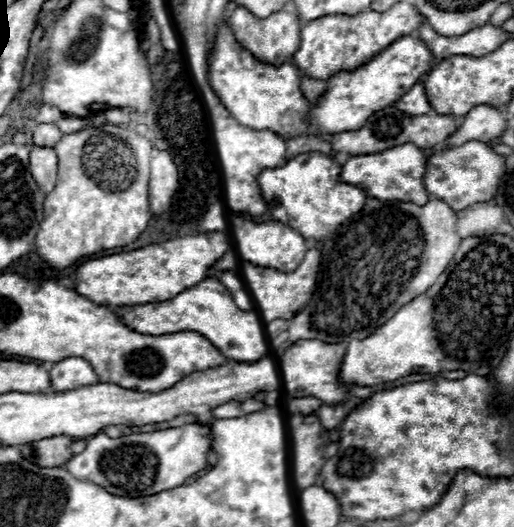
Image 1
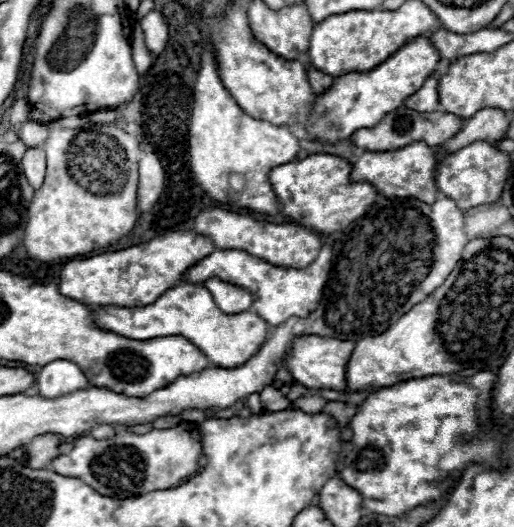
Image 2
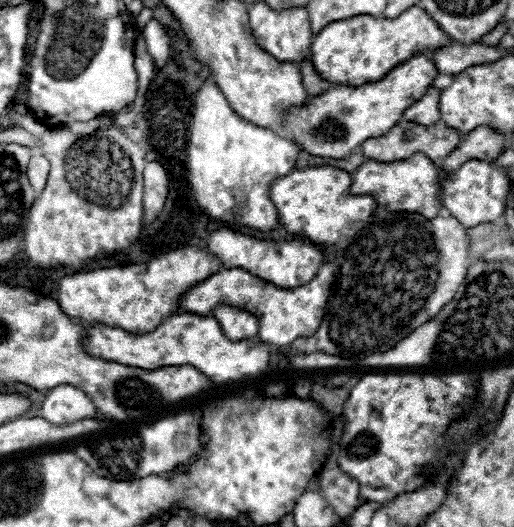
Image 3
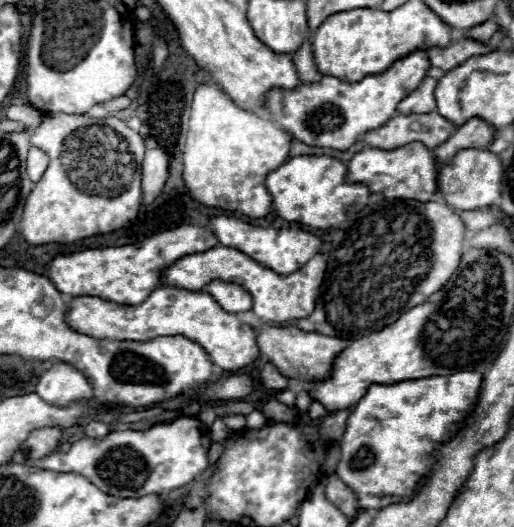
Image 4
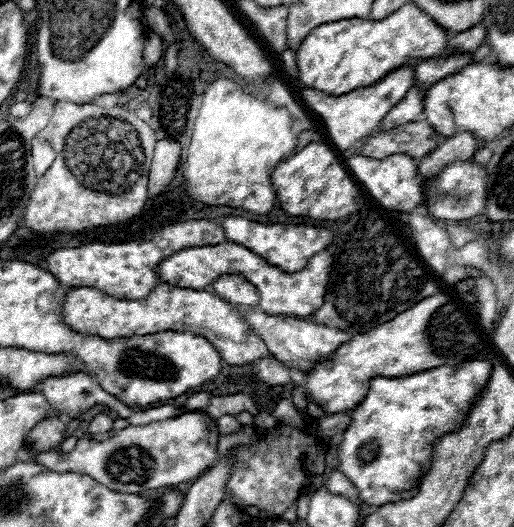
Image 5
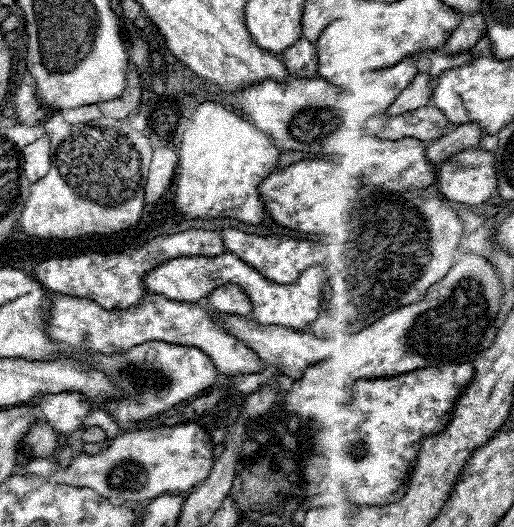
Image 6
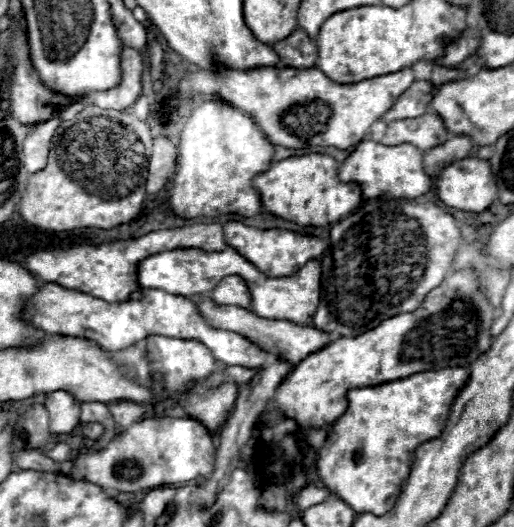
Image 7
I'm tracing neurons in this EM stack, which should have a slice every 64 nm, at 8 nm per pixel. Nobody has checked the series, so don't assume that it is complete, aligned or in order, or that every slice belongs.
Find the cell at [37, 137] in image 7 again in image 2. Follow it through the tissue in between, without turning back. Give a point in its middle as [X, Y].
[34, 160]

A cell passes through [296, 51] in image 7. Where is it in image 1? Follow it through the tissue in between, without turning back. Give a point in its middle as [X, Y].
[313, 90]

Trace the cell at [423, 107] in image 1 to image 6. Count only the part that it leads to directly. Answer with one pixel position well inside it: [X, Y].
[419, 94]

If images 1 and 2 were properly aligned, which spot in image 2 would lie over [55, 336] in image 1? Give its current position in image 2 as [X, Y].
[45, 338]

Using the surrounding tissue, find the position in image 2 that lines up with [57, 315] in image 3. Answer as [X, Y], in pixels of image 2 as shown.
[52, 295]

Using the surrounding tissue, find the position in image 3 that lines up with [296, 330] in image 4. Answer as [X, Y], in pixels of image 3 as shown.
[301, 351]

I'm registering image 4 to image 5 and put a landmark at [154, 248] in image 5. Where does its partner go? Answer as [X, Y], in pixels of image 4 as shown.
[149, 252]

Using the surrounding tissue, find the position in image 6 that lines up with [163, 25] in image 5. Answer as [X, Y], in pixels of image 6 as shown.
[149, 43]

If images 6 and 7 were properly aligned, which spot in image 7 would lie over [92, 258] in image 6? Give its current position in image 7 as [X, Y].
[92, 252]

